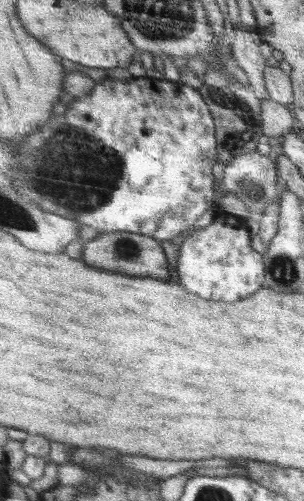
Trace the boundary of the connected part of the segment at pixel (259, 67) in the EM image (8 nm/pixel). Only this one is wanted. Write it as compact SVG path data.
M242 23L238 24L238 29L235 31L236 36L231 40L231 50L234 52L236 63L248 75L250 88L262 102L269 98L263 76L267 64L266 59L259 52L259 46L253 42L250 33L251 29Z

